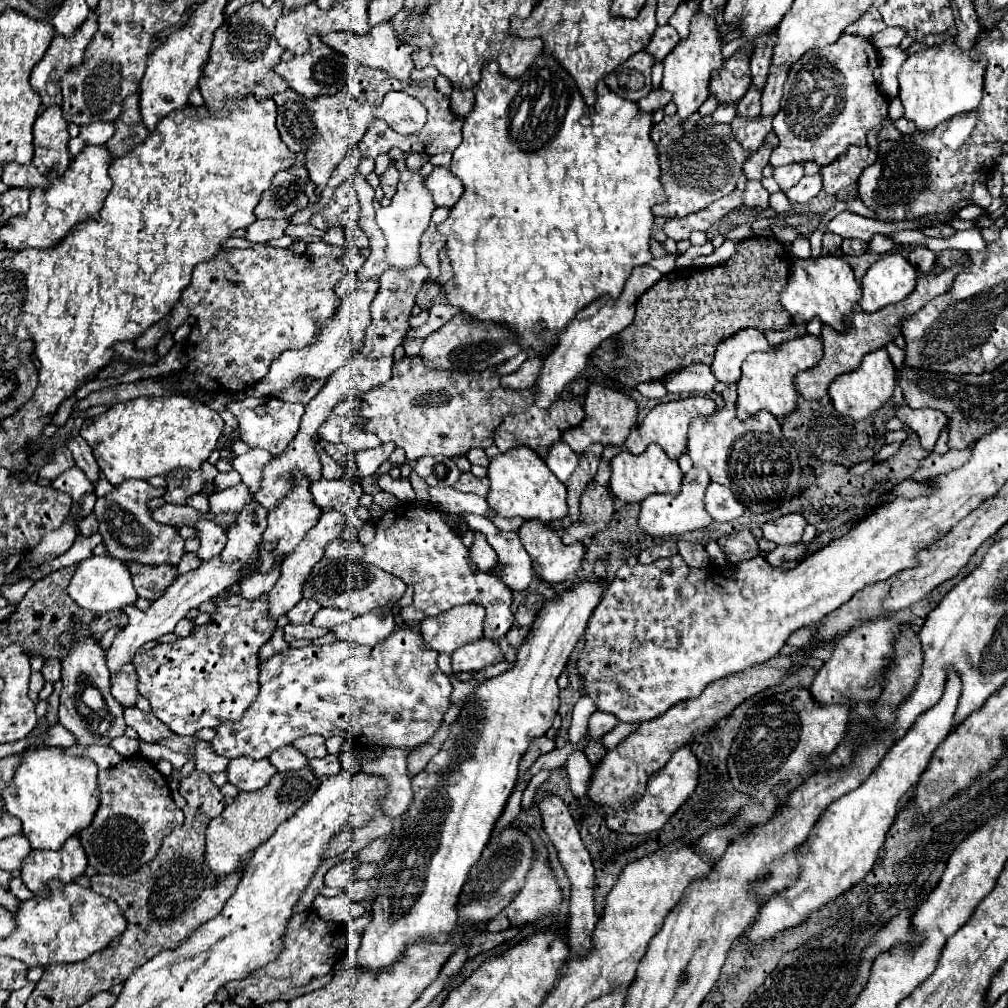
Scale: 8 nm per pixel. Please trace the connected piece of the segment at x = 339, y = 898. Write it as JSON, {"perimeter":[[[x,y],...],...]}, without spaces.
{"perimeter":[[[339,893],[335,897],[315,897],[313,911],[327,921],[355,921],[365,913],[363,905],[347,899],[345,893]]]}

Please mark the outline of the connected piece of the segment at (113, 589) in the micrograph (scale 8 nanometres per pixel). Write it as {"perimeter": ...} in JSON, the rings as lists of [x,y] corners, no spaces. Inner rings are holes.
{"perimeter":[[[91,555],[77,563],[77,569],[69,581],[67,593],[71,599],[93,613],[105,613],[105,611],[117,611],[125,605],[133,605],[137,599],[137,593],[133,589],[133,581],[129,575],[129,569],[125,563],[119,563],[119,559],[111,559],[111,555]]]}

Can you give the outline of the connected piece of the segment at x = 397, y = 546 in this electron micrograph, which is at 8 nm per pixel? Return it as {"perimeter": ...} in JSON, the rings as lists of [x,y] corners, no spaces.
{"perimeter":[[[401,505],[387,511],[381,521],[377,521],[375,539],[365,545],[365,561],[413,585],[413,603],[399,611],[403,621],[423,621],[455,605],[475,601],[487,611],[483,621],[484,638],[499,641],[513,625],[511,589],[499,577],[477,571],[471,565],[469,549],[461,543],[461,537],[449,529],[445,513],[437,507]]]}

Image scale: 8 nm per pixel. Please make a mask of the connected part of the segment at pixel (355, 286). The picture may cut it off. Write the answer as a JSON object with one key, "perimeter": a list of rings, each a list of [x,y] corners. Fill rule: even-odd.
{"perimeter":[[[355,279],[351,283],[347,295],[341,297],[341,305],[337,307],[335,315],[331,319],[327,319],[327,323],[323,325],[323,331],[319,331],[319,335],[315,337],[317,341],[303,349],[283,351],[283,355],[273,361],[269,373],[259,383],[255,383],[253,387],[249,387],[245,391],[247,397],[277,397],[285,387],[289,387],[299,377],[327,379],[333,371],[343,367],[343,363],[347,363],[349,357],[363,345],[365,327],[371,323],[369,305],[371,305],[373,297],[377,295],[377,289],[379,289],[379,279],[367,279],[367,281]]]}

